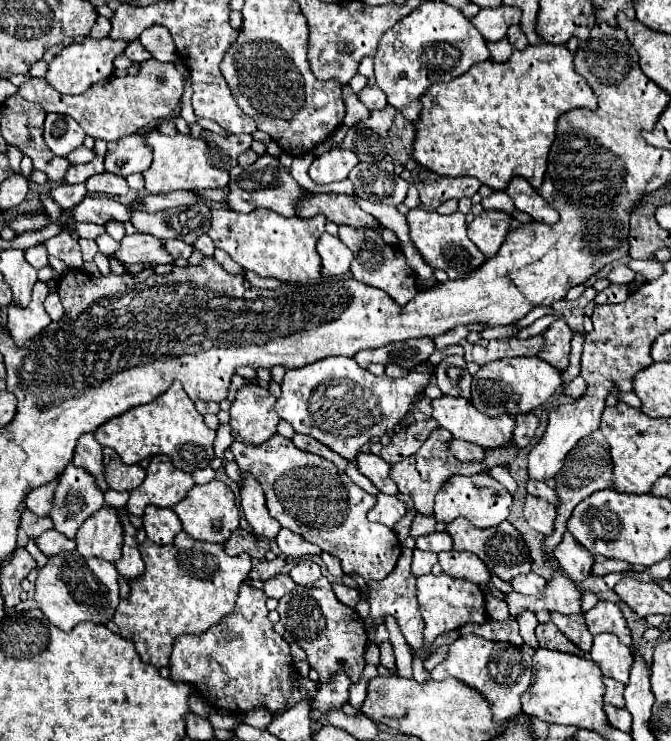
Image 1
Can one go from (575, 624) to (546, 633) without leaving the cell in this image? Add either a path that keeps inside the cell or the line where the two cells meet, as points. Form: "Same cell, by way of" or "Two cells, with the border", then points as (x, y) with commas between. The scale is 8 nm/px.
Two cells, with the border (551, 621), (556, 624), (564, 636), (567, 636), (574, 644), (580, 647), (580, 650), (585, 652)

